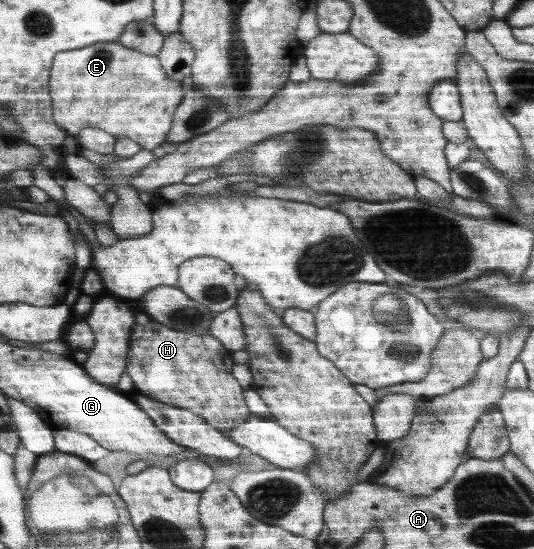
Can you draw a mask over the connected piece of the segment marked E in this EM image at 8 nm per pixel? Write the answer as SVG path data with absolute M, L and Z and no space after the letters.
M102 42L97 43L95 46L85 47L82 49L61 52L55 57L55 62L52 64L51 71L51 97L52 97L52 108L53 115L55 115L56 123L64 129L66 132L71 133L73 136L79 135L81 129L85 127L99 127L103 131L107 131L118 139L131 139L135 143L139 143L142 149L153 152L157 146L167 141L169 130L172 129L173 117L175 117L176 110L179 109L179 103L181 103L181 97L183 97L183 86L184 81L172 81L169 79L169 75L163 71L159 58L157 56L146 55L138 53L137 51L126 49L122 47L118 42Z

